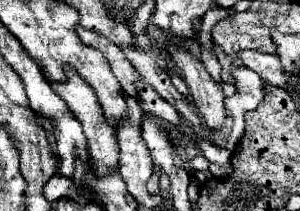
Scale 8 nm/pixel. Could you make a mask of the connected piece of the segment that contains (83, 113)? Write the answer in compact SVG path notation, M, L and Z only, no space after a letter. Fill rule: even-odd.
M70 73L70 79L66 83L54 83L52 87L68 105L68 109L74 113L74 117L82 123L84 135L88 139L88 153L90 153L90 161L94 167L94 173L98 175L106 175L110 167L118 165L118 143L116 143L116 135L114 135L114 127L110 127L106 123L106 119L102 119L102 111L98 111L98 101L94 99L94 91L90 91L88 83L82 83L82 79L78 79L78 75Z

